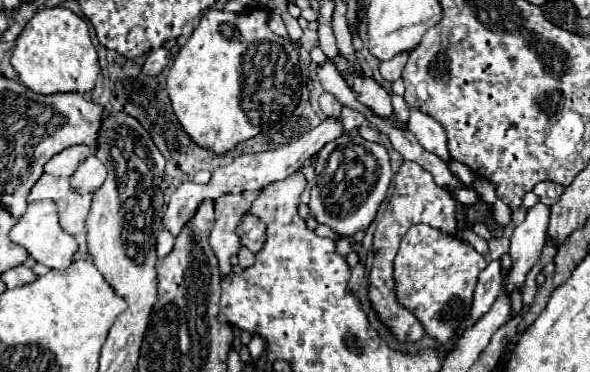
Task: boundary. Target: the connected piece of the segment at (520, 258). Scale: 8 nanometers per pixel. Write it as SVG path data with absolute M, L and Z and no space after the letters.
M536 203L534 207L528 209L526 219L514 229L510 239L510 257L514 265L506 279L508 293L524 285L526 273L538 261L548 235L548 219L550 207L544 203Z

